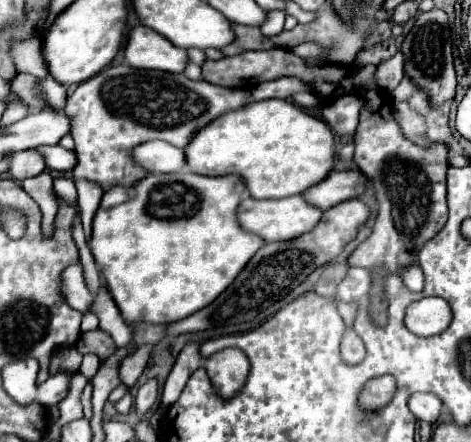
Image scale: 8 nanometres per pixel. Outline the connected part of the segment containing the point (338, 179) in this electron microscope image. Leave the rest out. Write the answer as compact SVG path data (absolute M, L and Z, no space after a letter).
M332 171L324 181L312 185L302 195L310 205L326 211L346 199L356 199L366 191L366 177L360 171Z

